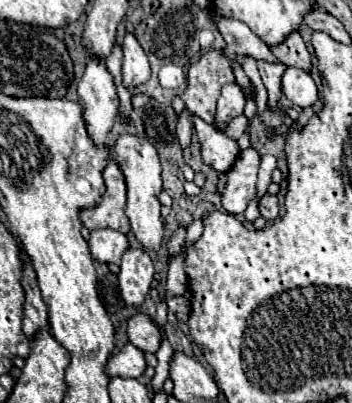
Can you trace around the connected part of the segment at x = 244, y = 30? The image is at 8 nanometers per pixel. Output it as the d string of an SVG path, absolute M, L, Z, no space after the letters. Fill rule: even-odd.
M218 18L218 30L226 40L226 50L236 56L252 56L254 60L278 62L270 48L244 24L230 18Z

